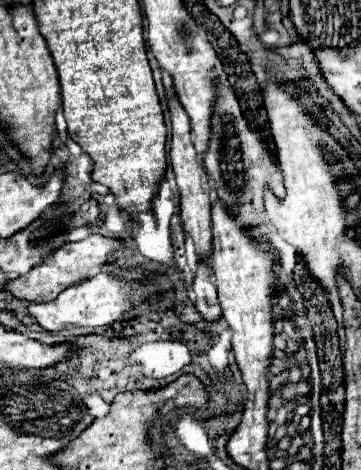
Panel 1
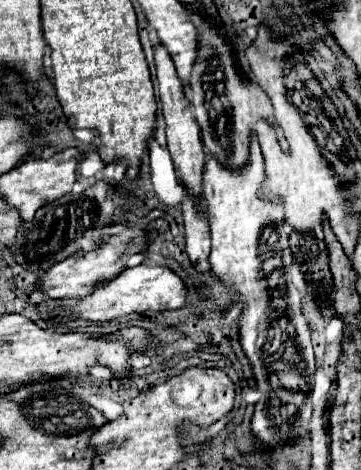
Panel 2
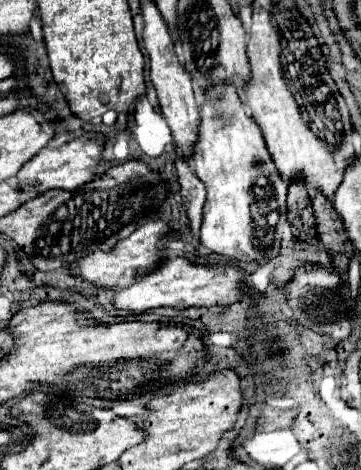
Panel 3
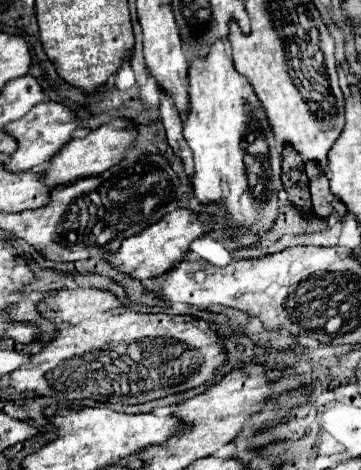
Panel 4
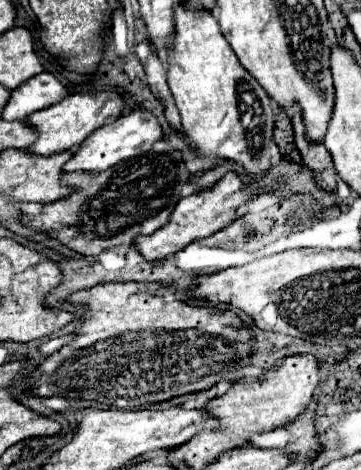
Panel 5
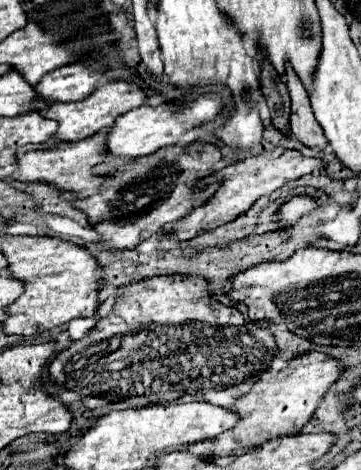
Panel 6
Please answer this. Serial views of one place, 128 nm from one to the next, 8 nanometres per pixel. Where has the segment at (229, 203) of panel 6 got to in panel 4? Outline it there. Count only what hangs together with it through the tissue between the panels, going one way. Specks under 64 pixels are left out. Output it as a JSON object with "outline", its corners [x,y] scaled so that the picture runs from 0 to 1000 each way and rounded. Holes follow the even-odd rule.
{"outline":[[[493,443],[471,455],[460,455],[432,477],[416,477],[399,494],[382,494],[371,502],[349,506],[321,536],[299,540],[299,562],[310,570],[321,570],[327,579],[338,579],[343,587],[360,587],[360,591],[377,591],[377,596],[404,596],[404,591],[443,587],[460,574],[471,574],[488,553],[499,553],[510,540],[521,540],[526,515],[554,506],[582,481],[587,477],[554,472],[537,451]]]}

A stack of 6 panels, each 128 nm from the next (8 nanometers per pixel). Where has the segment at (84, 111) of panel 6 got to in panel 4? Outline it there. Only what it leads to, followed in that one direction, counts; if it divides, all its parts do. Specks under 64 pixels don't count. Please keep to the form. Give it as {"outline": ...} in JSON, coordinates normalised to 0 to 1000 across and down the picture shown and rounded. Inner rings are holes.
{"outline":[[[161,217],[100,221],[72,247],[11,264],[6,277],[50,302],[44,323],[11,340],[11,357],[22,357],[28,366],[72,366],[89,357],[116,357],[177,306],[188,306],[194,285],[205,281],[211,268],[216,268],[211,247],[199,243],[188,226],[161,221]]]}

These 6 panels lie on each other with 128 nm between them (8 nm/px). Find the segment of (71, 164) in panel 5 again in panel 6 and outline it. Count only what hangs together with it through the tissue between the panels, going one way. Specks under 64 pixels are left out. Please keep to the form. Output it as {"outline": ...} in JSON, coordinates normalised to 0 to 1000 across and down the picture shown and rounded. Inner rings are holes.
{"outline":[[[598,200],[543,204],[537,213],[510,217],[504,226],[482,226],[482,221],[443,221],[432,230],[404,226],[404,221],[382,226],[377,234],[360,234],[343,247],[327,247],[327,255],[316,260],[316,268],[305,272],[305,281],[294,289],[294,319],[316,332],[360,332],[360,336],[410,332],[421,323],[432,323],[438,315],[488,306],[488,298],[510,281],[554,268],[560,260],[593,255],[598,243],[609,238],[609,230],[615,230],[609,209]]]}

